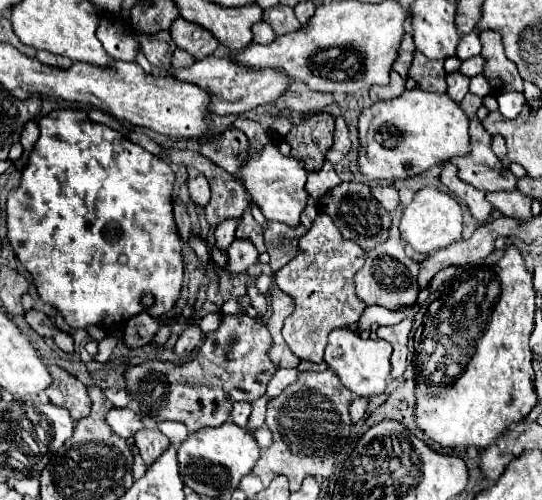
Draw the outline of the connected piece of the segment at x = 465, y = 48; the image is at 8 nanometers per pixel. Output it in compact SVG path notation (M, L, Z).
M477 33L463 35L461 41L459 41L459 47L457 47L457 57L465 61L465 59L471 59L471 57L477 57L479 53L481 53L479 35L477 35Z

